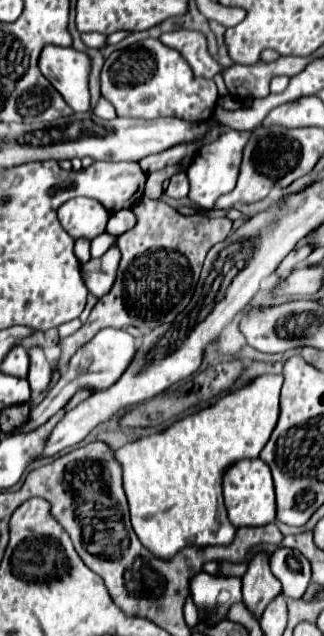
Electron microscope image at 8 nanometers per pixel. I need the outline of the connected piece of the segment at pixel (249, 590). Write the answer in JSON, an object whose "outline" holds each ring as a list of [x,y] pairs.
{"outline":[[[257,552],[243,576],[243,602],[255,616],[261,616],[265,606],[281,592],[281,582],[271,574],[269,558],[269,552]]]}

